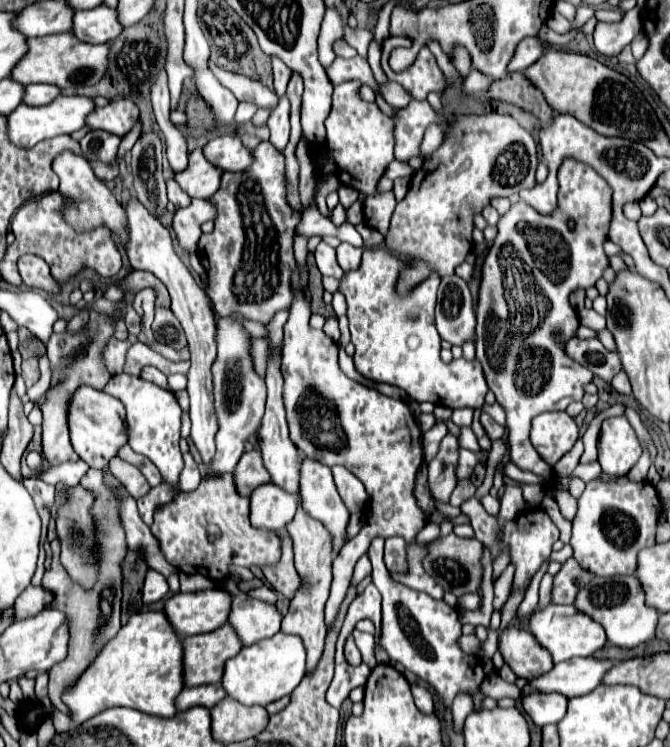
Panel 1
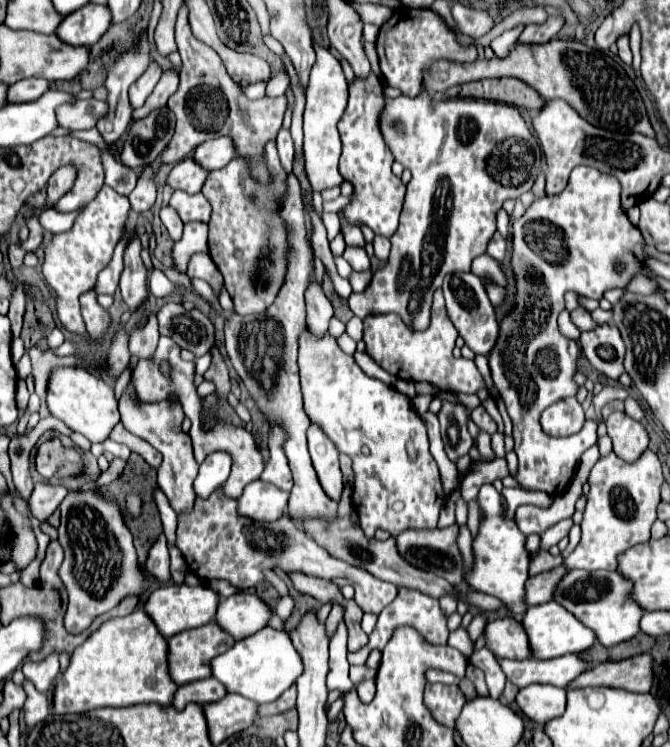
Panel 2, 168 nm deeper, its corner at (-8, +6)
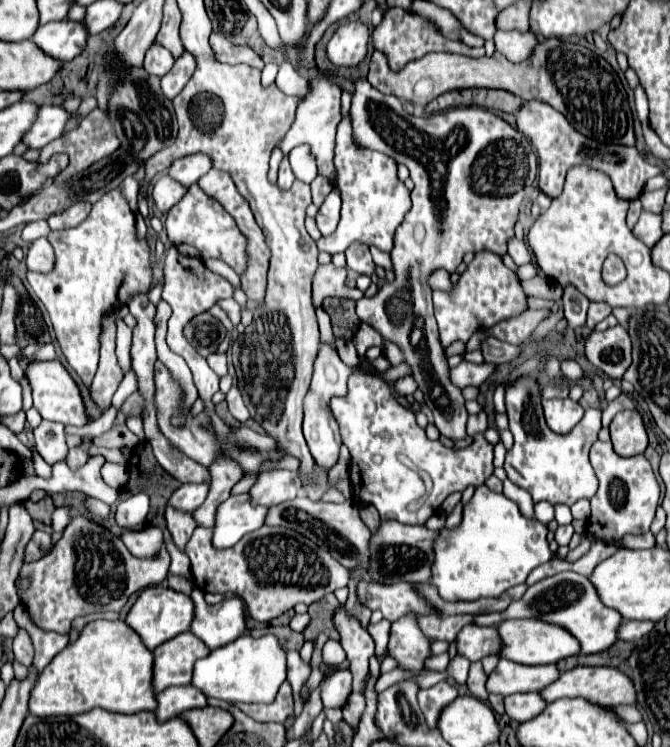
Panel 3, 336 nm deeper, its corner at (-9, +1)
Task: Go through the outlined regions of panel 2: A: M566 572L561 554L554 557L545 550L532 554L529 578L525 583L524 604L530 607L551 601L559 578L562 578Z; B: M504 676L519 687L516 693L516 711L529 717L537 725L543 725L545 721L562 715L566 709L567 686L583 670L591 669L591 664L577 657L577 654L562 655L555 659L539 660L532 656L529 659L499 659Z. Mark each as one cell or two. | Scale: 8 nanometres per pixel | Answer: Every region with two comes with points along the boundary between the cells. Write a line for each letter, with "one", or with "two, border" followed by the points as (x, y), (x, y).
A: two, border (562, 564), (560, 563), (549, 570), (538, 571), (534, 575), (529, 576)
B: two, border (520, 688), (532, 683), (553, 684), (566, 688)

